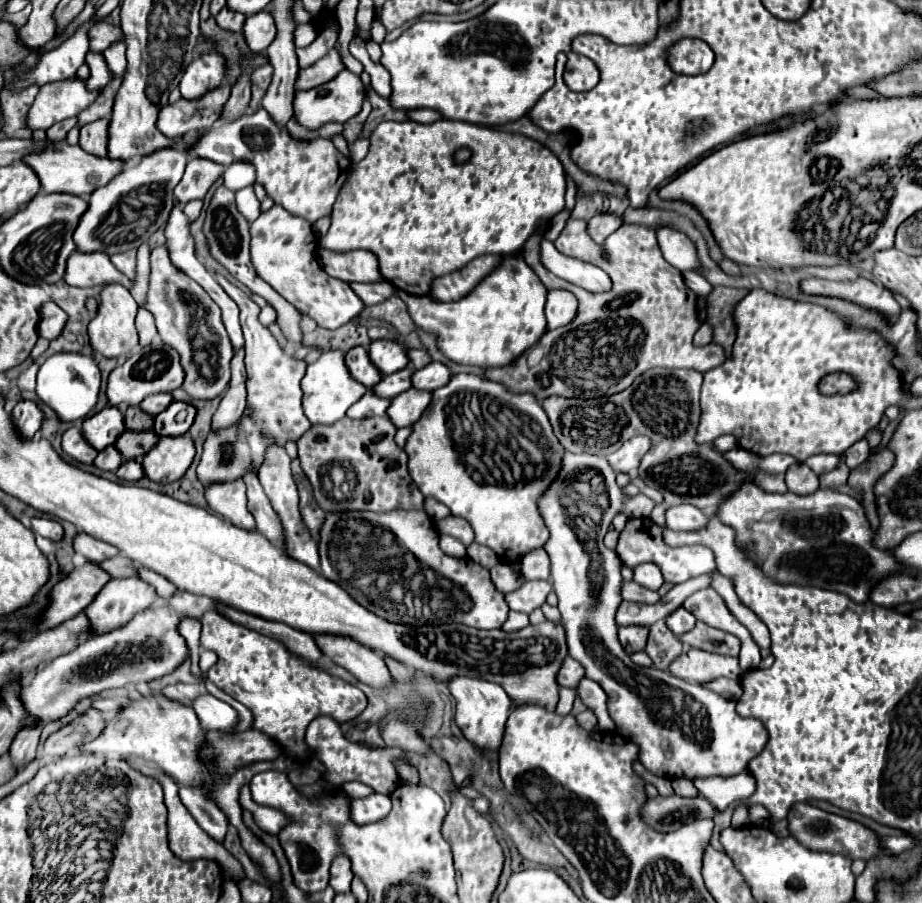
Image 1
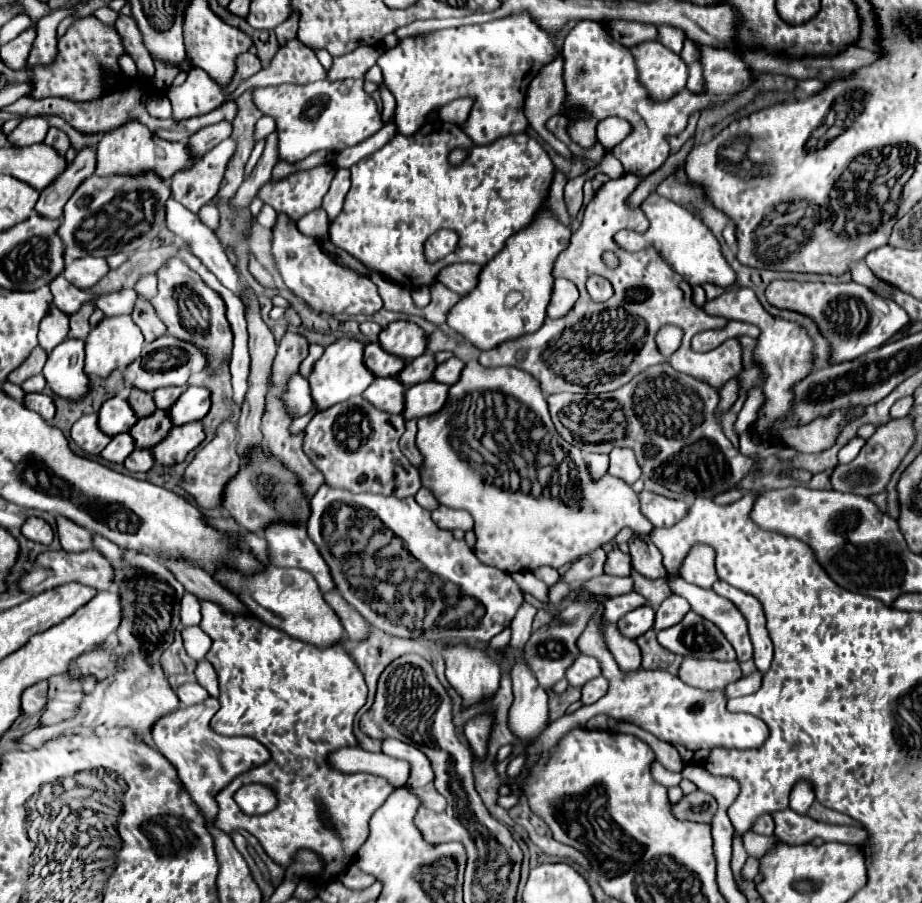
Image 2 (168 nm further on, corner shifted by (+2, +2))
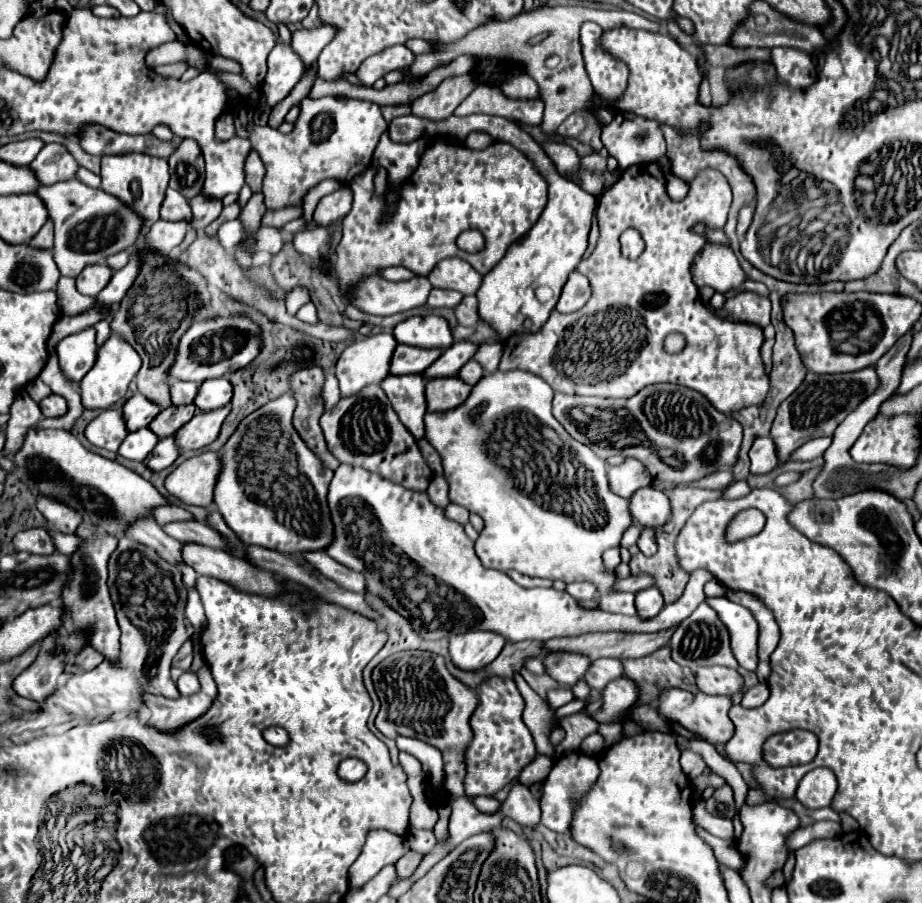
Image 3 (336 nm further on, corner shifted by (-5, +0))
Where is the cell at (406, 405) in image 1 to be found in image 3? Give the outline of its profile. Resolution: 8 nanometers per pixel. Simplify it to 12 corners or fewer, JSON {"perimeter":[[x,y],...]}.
{"perimeter":[[460,377],[426,383],[428,411],[448,411],[472,387]]}

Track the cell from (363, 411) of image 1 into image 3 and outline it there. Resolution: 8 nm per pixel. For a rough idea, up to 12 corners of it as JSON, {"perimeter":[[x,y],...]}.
{"perimeter":[[388,375],[382,389],[414,439],[424,439],[426,379]]}

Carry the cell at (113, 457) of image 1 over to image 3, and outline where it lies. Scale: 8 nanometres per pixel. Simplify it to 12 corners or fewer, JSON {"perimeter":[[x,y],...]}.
{"perimeter":[[148,427],[130,433],[118,453],[144,461],[160,439]]}

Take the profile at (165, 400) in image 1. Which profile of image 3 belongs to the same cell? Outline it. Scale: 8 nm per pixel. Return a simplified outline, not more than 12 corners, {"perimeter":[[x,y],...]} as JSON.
{"perimeter":[[174,381],[170,387],[172,403],[194,403],[200,385]]}

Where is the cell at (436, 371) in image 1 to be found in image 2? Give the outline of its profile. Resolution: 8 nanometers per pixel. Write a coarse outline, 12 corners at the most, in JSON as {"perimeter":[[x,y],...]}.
{"perimeter":[[451,357],[435,369],[433,379],[453,385],[463,361]]}

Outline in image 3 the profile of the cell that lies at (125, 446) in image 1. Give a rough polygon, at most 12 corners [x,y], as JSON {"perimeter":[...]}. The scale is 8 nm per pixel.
{"perimeter":[[170,405],[150,427],[160,439],[174,435],[198,413],[194,405]]}

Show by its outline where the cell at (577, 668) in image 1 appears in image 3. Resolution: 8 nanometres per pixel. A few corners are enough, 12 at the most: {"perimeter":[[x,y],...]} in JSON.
{"perimeter":[[620,659],[592,661],[584,679],[602,693],[604,687],[624,677]]}

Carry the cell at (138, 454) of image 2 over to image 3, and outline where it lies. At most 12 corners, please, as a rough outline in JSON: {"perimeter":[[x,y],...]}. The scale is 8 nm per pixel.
{"perimeter":[[174,437],[160,439],[146,457],[152,471],[170,467],[180,455]]}

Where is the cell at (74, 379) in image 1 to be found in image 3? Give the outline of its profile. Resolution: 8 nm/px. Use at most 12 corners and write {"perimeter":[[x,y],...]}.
{"perimeter":[[96,329],[58,343],[64,375],[80,383],[94,367]]}

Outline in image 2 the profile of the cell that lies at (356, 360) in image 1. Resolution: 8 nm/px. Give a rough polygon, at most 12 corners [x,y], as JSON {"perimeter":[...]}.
{"perimeter":[[377,341],[365,345],[365,367],[377,377],[395,377],[403,359],[385,353]]}

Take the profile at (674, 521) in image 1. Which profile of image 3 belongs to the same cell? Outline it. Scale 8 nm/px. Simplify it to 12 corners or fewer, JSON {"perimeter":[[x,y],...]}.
{"perimeter":[[656,487],[630,497],[632,519],[642,527],[662,527],[670,501]]}

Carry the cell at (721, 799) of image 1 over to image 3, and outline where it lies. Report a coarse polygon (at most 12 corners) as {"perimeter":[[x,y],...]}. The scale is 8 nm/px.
{"perimeter":[[699,798],[693,809],[696,823],[710,835],[732,839],[730,819],[709,813]]}

